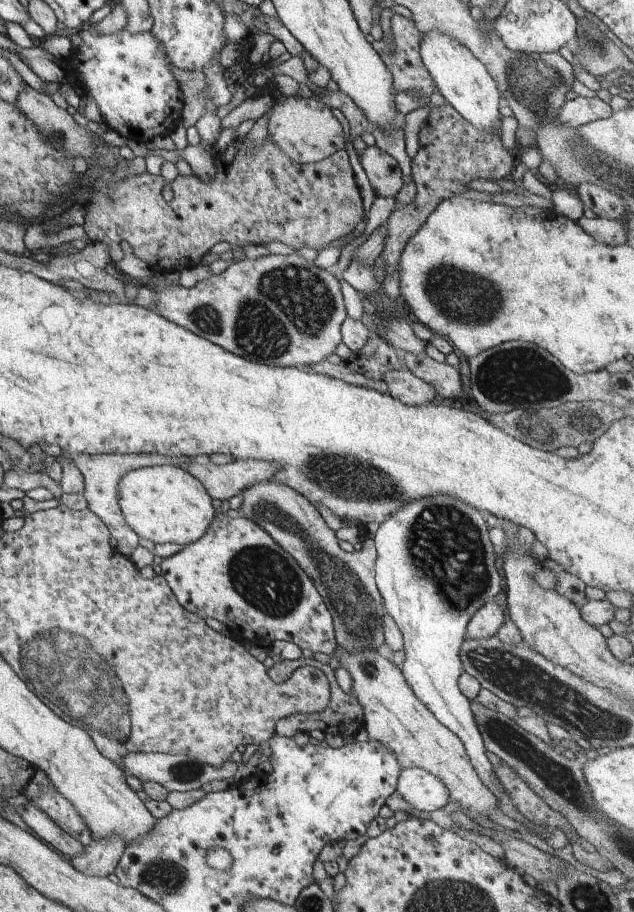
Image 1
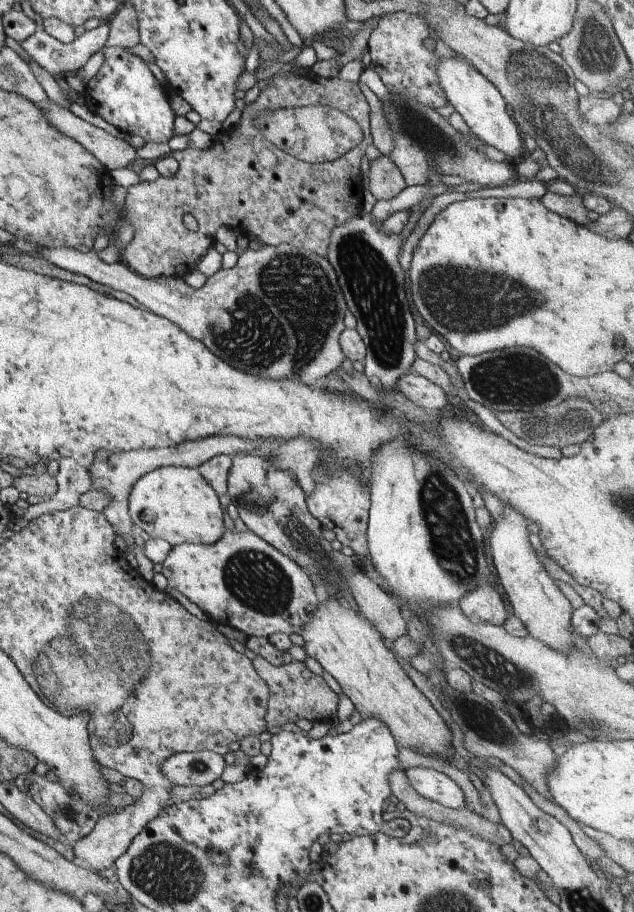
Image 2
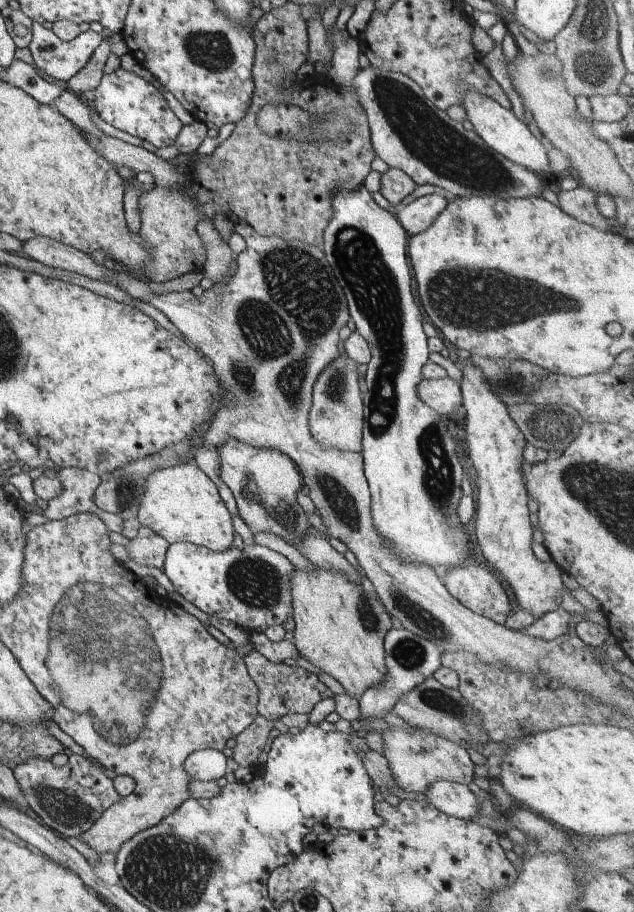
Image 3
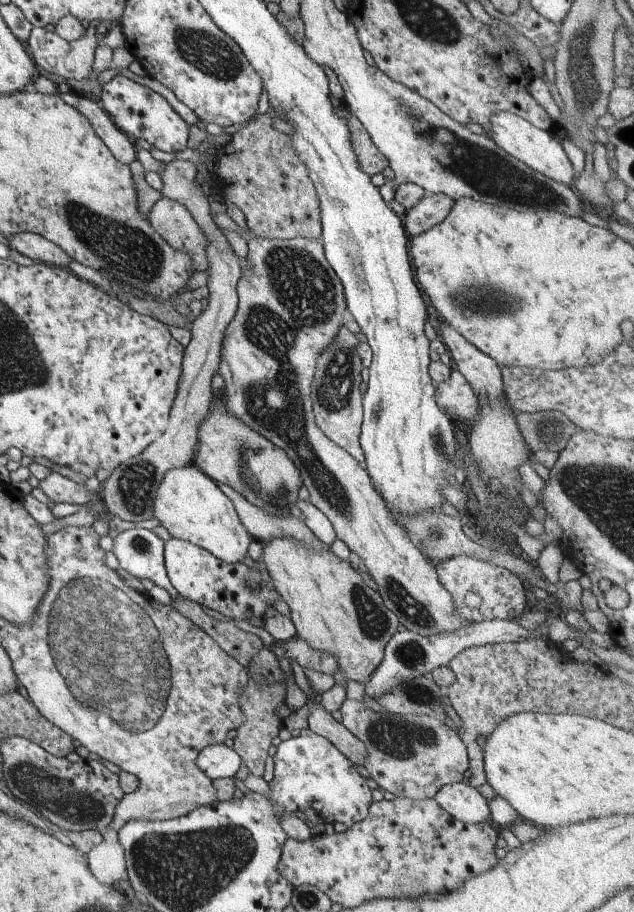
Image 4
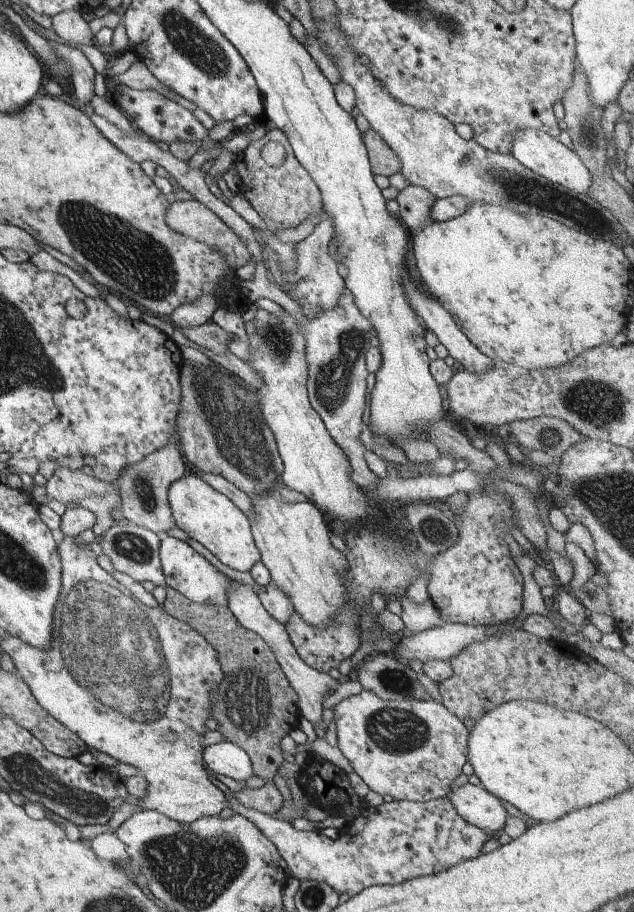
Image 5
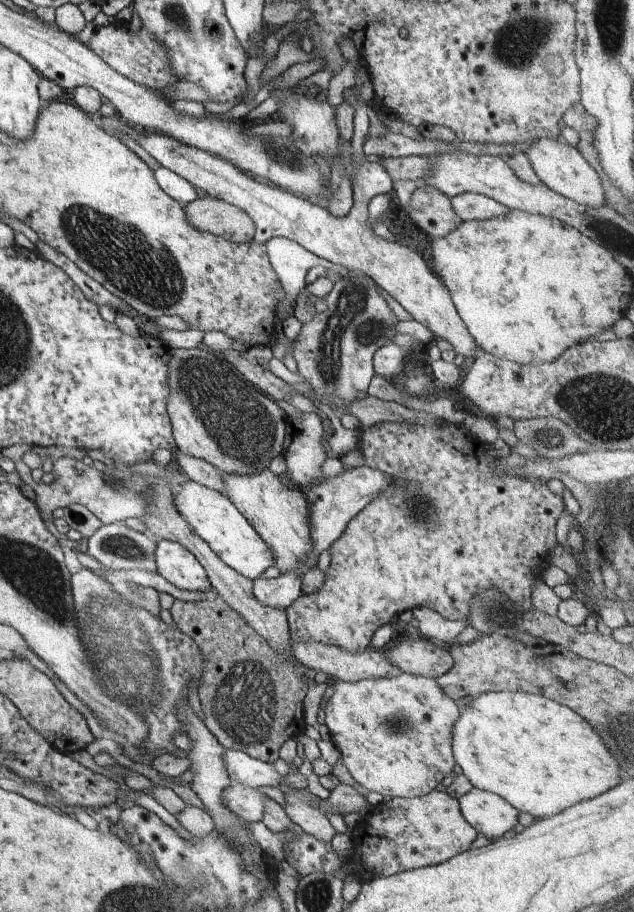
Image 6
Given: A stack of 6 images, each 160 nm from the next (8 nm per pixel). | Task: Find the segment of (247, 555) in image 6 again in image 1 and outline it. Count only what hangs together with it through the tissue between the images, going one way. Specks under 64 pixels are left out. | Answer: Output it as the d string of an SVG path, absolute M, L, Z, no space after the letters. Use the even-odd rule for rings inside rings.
M170 464L128 471L119 480L118 499L128 526L140 538L152 540L156 545L193 543L206 532L210 521L216 516L213 498L204 485L182 467Z

